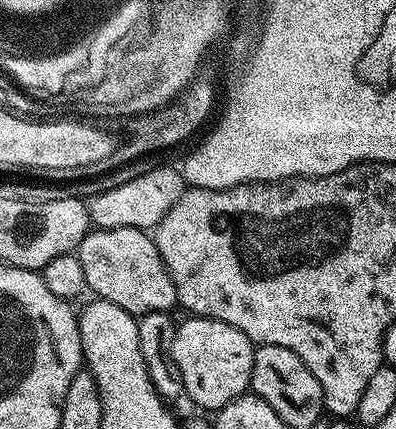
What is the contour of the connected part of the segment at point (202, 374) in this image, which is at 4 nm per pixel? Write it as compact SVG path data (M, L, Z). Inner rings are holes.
M187 317L184 323L180 322L176 326L173 337L173 361L177 361L177 369L181 369L186 398L191 398L199 407L218 409L238 399L240 395L248 394L254 356L255 347L251 339L245 337L245 333L233 329L233 325L225 325L216 319Z

